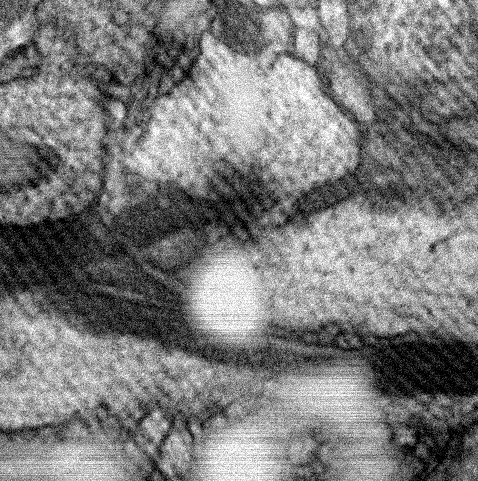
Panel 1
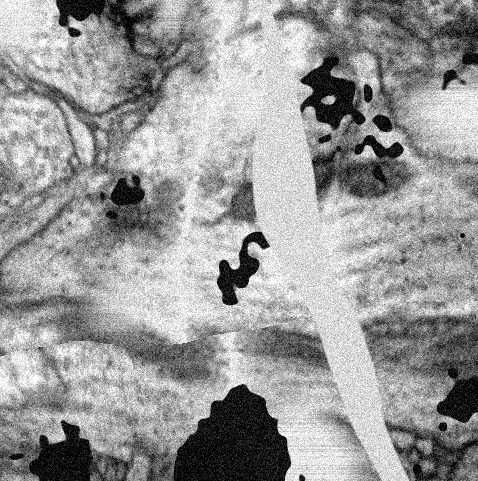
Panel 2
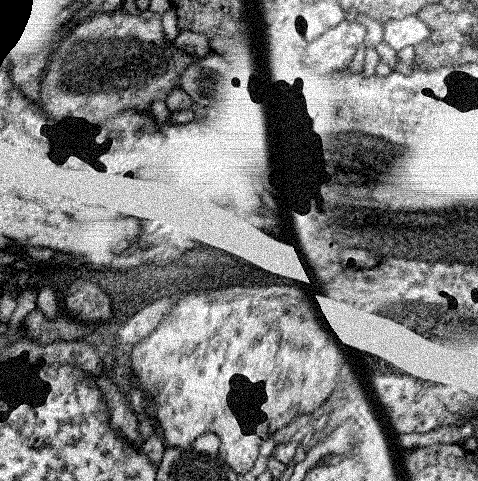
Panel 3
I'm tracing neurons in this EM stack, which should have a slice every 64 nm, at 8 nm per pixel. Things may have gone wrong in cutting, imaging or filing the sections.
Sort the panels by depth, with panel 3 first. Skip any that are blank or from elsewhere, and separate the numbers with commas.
3, 1, 2

